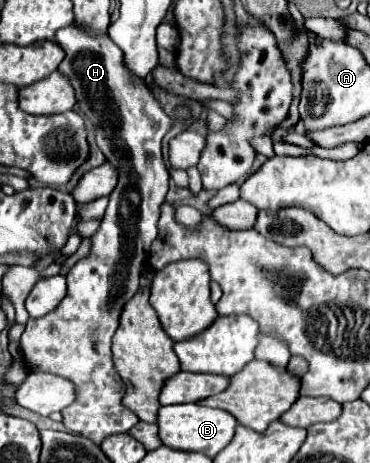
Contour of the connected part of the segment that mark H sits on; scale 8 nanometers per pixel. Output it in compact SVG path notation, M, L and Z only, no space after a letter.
M71 24L61 28L55 34L55 42L65 50L65 58L59 64L59 72L65 74L71 86L75 88L79 112L95 128L95 142L103 150L107 162L115 166L119 182L115 186L115 192L109 194L109 206L103 216L103 224L93 236L93 248L91 248L93 252L87 258L81 258L69 270L67 296L61 300L61 304L43 318L29 318L25 332L21 336L21 350L23 350L25 364L31 372L51 372L73 382L75 402L61 412L63 426L67 432L81 434L93 440L95 444L101 444L103 438L111 434L129 432L139 422L139 418L121 404L121 398L125 394L125 384L111 362L111 336L117 330L117 320L123 310L123 304L139 288L141 270L147 262L149 248L157 238L159 210L161 210L161 204L165 202L167 182L169 182L169 174L161 158L161 140L165 132L173 126L173 118L161 110L159 102L155 100L147 84L139 76L131 74L131 70L125 64L123 52L109 38L87 36L77 24Z

